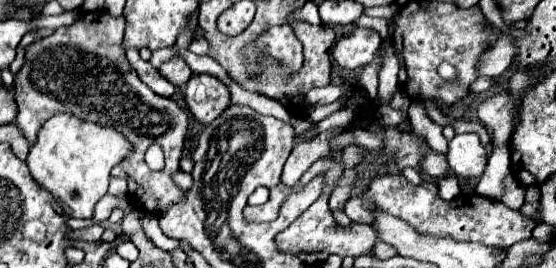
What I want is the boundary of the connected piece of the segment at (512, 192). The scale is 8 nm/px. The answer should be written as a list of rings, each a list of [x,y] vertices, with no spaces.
[[[506,175],[504,177],[504,195],[498,201],[506,203],[506,207],[520,209],[524,205],[524,195],[526,195],[526,187],[522,187],[522,183],[518,183],[518,179],[514,179],[514,175]]]

